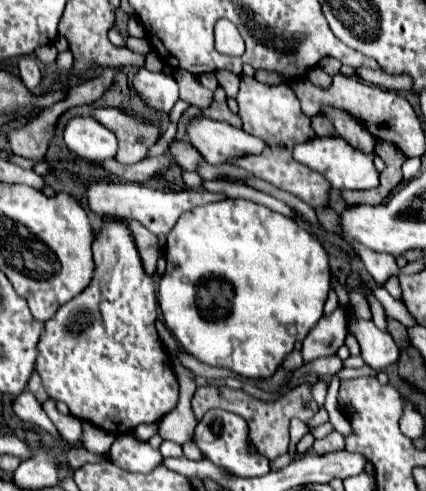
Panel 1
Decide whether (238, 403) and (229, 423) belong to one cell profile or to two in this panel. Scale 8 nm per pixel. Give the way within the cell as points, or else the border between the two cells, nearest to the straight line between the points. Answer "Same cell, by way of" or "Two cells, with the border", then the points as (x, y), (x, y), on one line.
Two cells, with the border (198, 422), (202, 420), (208, 410), (214, 408), (229, 410), (244, 418), (248, 423), (251, 445)

